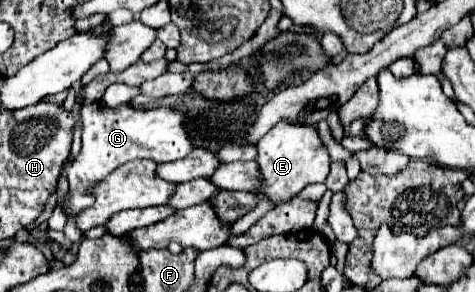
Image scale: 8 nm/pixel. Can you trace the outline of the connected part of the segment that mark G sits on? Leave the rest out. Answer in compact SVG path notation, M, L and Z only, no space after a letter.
M90 103L82 107L82 119L84 119L82 151L68 167L68 173L66 173L71 198L63 209L68 220L64 233L70 241L82 239L82 233L74 227L72 217L93 205L95 199L88 190L94 187L94 183L98 183L116 167L128 161L152 159L156 163L166 163L166 161L176 161L180 157L186 157L194 149L186 129L182 127L184 115L170 107L158 107L158 109L146 111L146 109L134 109L130 105L108 107L102 103Z

